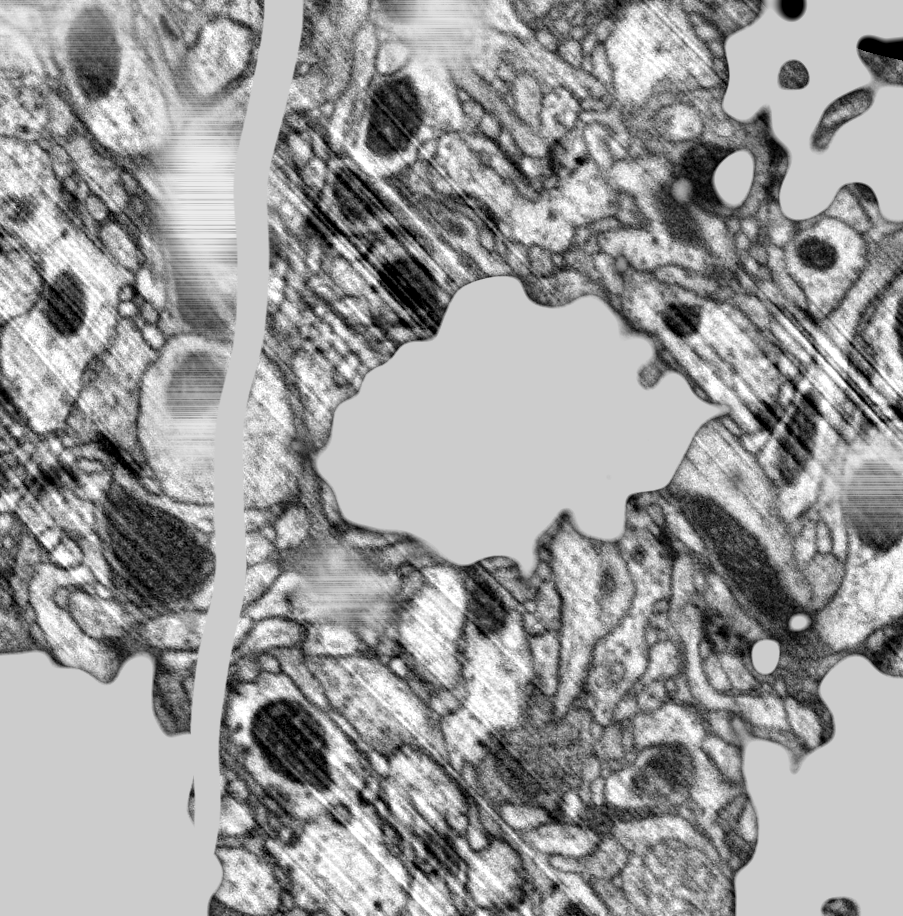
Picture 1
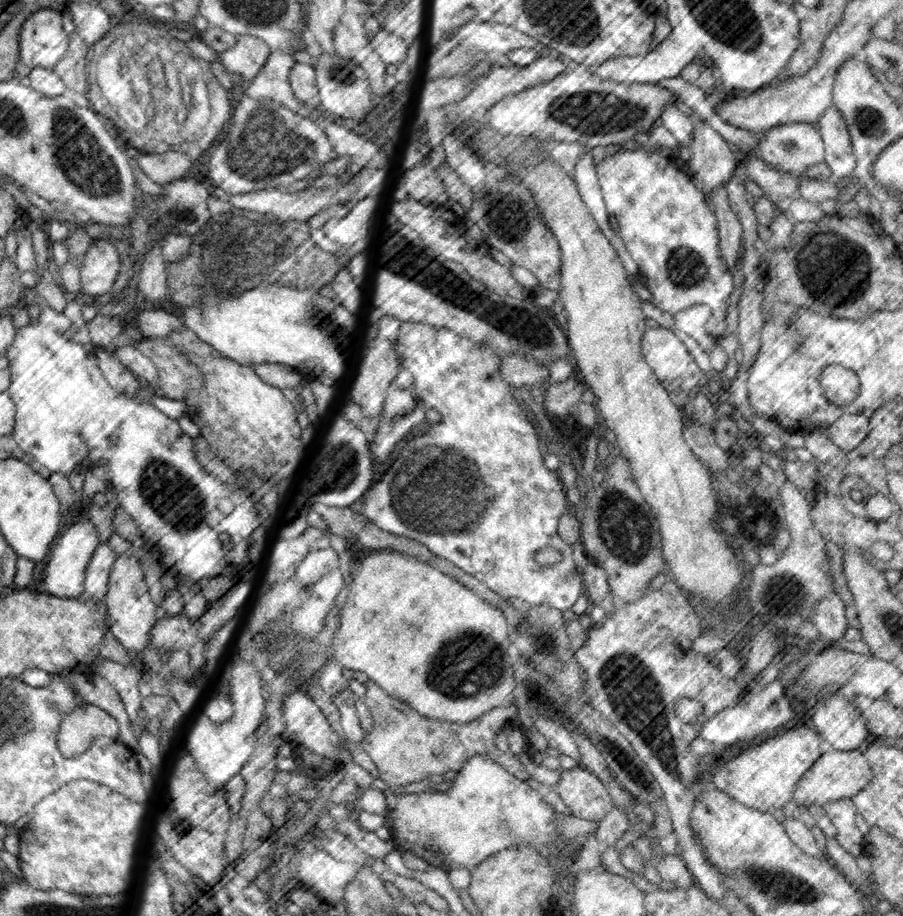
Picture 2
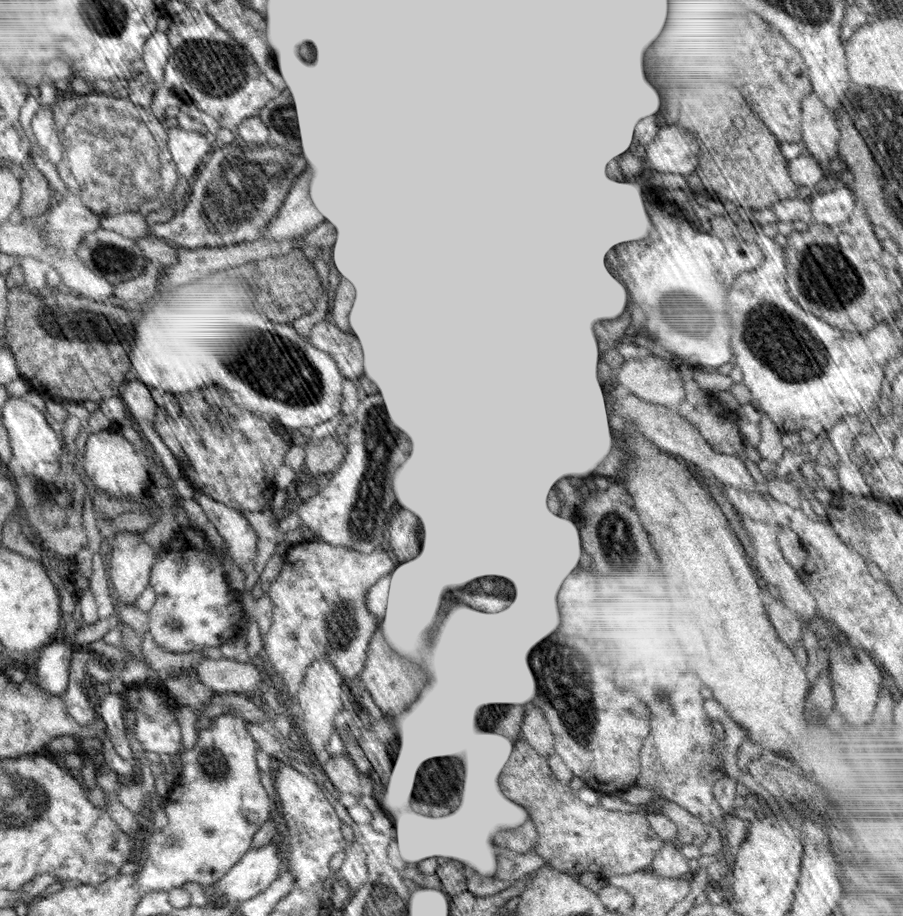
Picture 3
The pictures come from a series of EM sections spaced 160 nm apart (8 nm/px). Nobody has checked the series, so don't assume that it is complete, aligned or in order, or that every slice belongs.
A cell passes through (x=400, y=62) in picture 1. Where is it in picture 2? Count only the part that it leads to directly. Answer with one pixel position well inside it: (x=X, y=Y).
(x=830, y=618)

